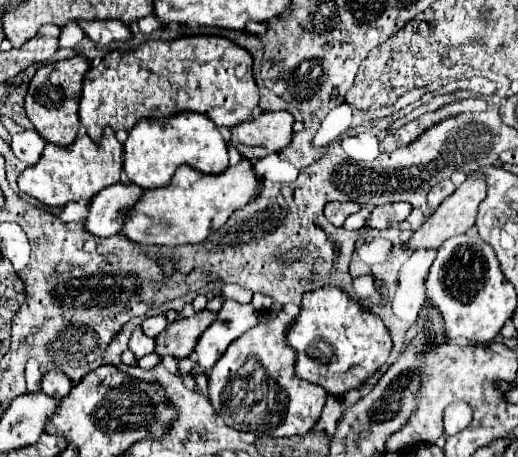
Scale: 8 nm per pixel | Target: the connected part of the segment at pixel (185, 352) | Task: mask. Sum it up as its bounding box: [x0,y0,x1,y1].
[154,309,216,359]

